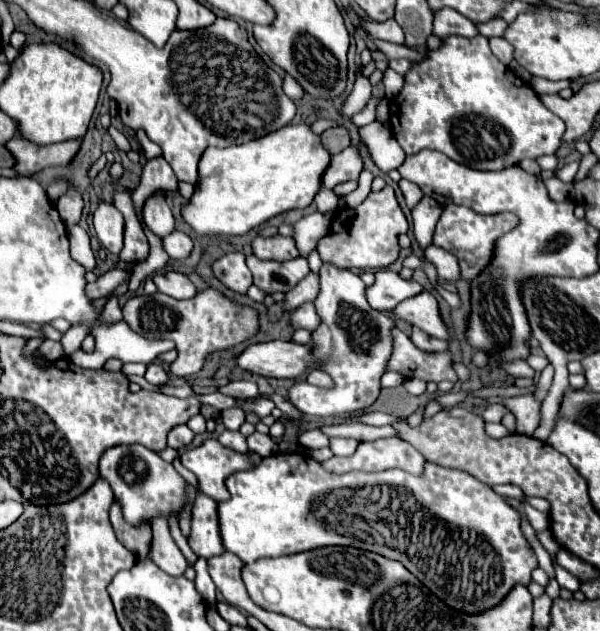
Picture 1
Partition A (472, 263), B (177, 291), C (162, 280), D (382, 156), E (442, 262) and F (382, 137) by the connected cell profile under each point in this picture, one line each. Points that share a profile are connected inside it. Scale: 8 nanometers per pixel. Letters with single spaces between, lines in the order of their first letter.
A
B C
D F
E

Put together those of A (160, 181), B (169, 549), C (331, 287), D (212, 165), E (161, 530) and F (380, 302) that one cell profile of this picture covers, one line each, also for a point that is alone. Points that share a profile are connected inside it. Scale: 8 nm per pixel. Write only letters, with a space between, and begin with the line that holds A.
A
B E
C
D
F

